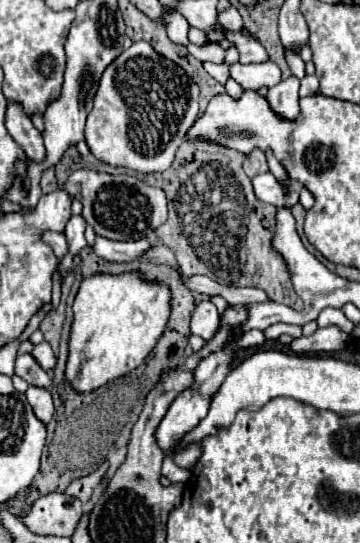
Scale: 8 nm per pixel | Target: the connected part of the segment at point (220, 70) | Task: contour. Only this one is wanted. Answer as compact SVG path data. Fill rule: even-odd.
M203 62L204 69L207 73L214 77L220 84L225 85L230 77L229 68L225 64L216 64L211 62Z

